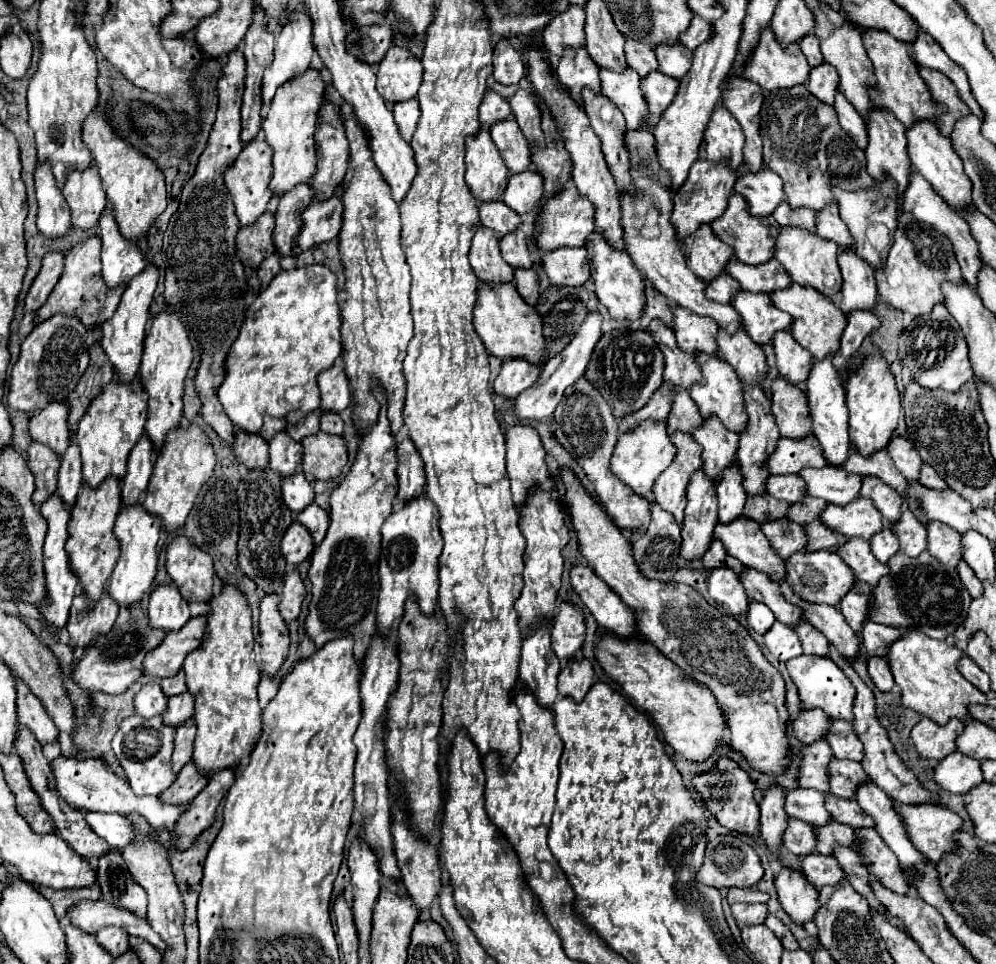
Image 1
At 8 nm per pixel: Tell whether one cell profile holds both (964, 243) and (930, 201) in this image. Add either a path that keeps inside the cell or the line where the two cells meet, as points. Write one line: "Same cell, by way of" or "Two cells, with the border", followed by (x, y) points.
Same cell, by way of (947, 223)

